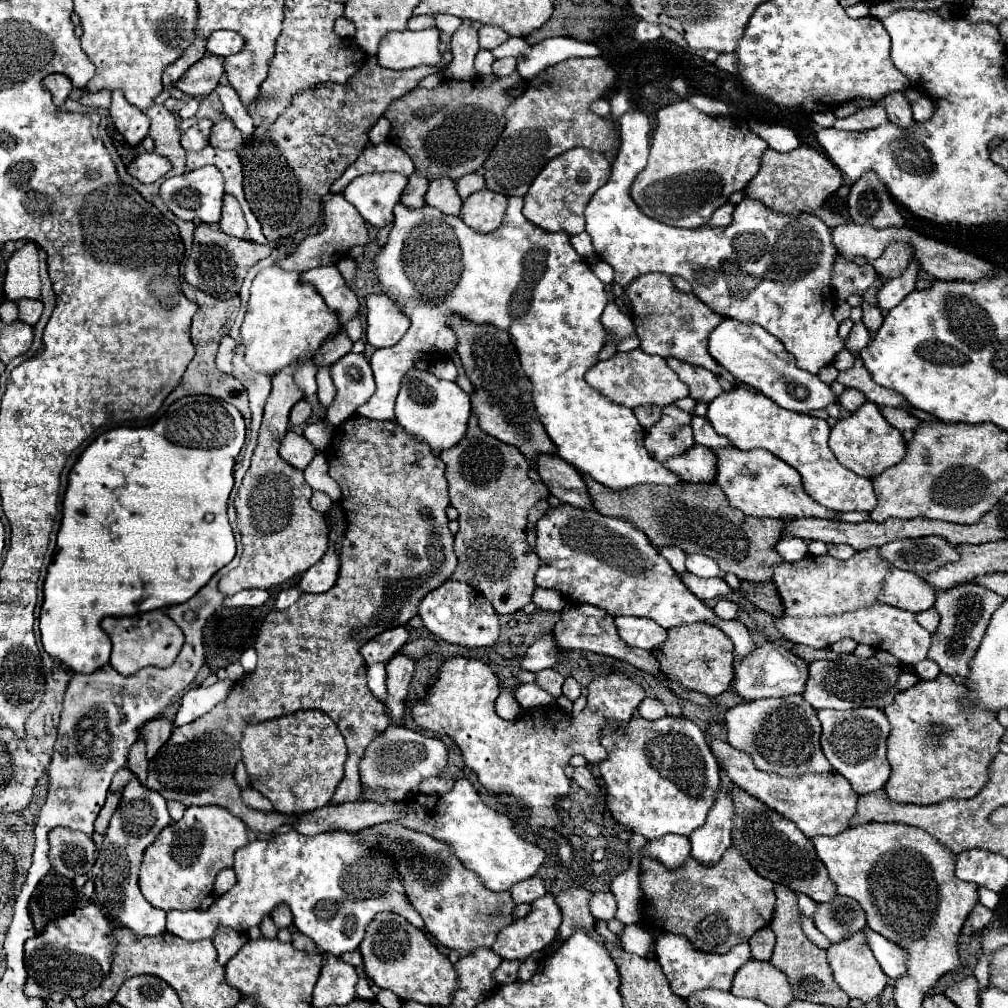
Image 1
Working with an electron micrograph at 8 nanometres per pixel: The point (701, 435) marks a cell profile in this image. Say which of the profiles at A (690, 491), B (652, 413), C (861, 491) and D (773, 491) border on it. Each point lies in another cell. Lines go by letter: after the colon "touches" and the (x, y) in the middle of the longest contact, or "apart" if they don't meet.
A: apart
B: apart
C: touches (716, 431)
D: touches (723, 447)

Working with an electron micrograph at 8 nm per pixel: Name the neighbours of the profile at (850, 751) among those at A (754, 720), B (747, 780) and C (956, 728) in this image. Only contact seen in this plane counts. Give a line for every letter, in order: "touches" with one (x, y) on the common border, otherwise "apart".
A: touches (820, 744)
B: touches (847, 780)
C: touches (886, 747)

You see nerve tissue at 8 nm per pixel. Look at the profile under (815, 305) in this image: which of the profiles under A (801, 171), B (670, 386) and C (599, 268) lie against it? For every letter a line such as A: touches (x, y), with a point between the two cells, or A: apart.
A: touches (777, 211)
B: apart
C: touches (610, 265)

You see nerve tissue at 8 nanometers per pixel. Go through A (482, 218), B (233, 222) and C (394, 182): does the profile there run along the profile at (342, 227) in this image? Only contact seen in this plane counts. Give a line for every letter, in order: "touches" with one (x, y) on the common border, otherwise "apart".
A: apart
B: apart
C: touches (355, 208)

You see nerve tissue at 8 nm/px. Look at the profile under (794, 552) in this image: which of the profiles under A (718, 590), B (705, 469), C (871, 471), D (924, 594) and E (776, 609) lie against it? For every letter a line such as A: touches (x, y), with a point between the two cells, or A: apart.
A: apart
B: apart
C: apart
D: touches (796, 560)
E: apart

